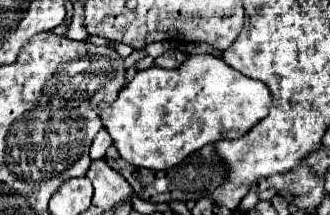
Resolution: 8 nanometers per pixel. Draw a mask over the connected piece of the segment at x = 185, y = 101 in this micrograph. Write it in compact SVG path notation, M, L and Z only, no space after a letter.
M189 55L177 69L163 69L153 65L145 71L137 71L133 81L119 91L115 103L103 109L101 119L125 161L137 167L161 171L181 163L189 153L205 147L207 143L245 135L271 111L271 105L271 91L265 83L245 77L237 69L225 65L225 61L217 55Z

